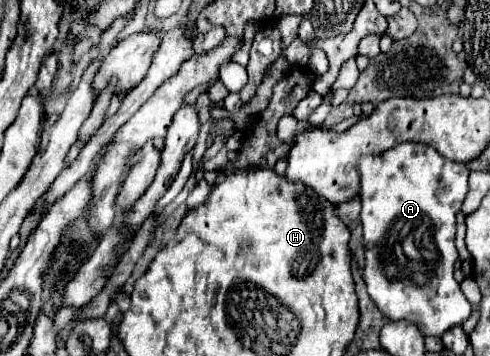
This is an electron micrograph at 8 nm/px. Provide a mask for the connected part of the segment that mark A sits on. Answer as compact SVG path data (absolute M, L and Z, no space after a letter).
M398 143L396 147L370 157L360 157L360 221L362 221L362 243L364 243L364 283L374 305L390 321L410 321L422 335L442 337L454 325L464 323L472 307L460 291L454 279L454 263L458 259L454 247L456 213L468 195L468 167L456 163L432 149L426 143Z

